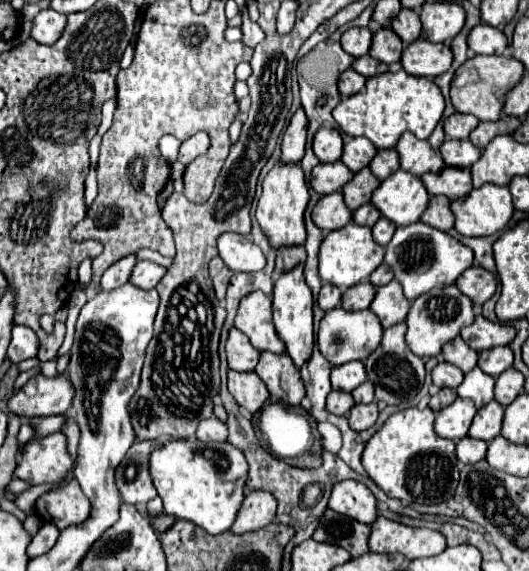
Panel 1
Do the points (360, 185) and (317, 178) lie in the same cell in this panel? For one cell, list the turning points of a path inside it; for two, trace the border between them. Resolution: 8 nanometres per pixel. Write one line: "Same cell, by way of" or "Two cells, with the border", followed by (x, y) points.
Two cells, with the border (341, 191), (342, 187), (344, 187), (344, 185), (346, 185), (348, 181), (352, 180), (354, 173)

